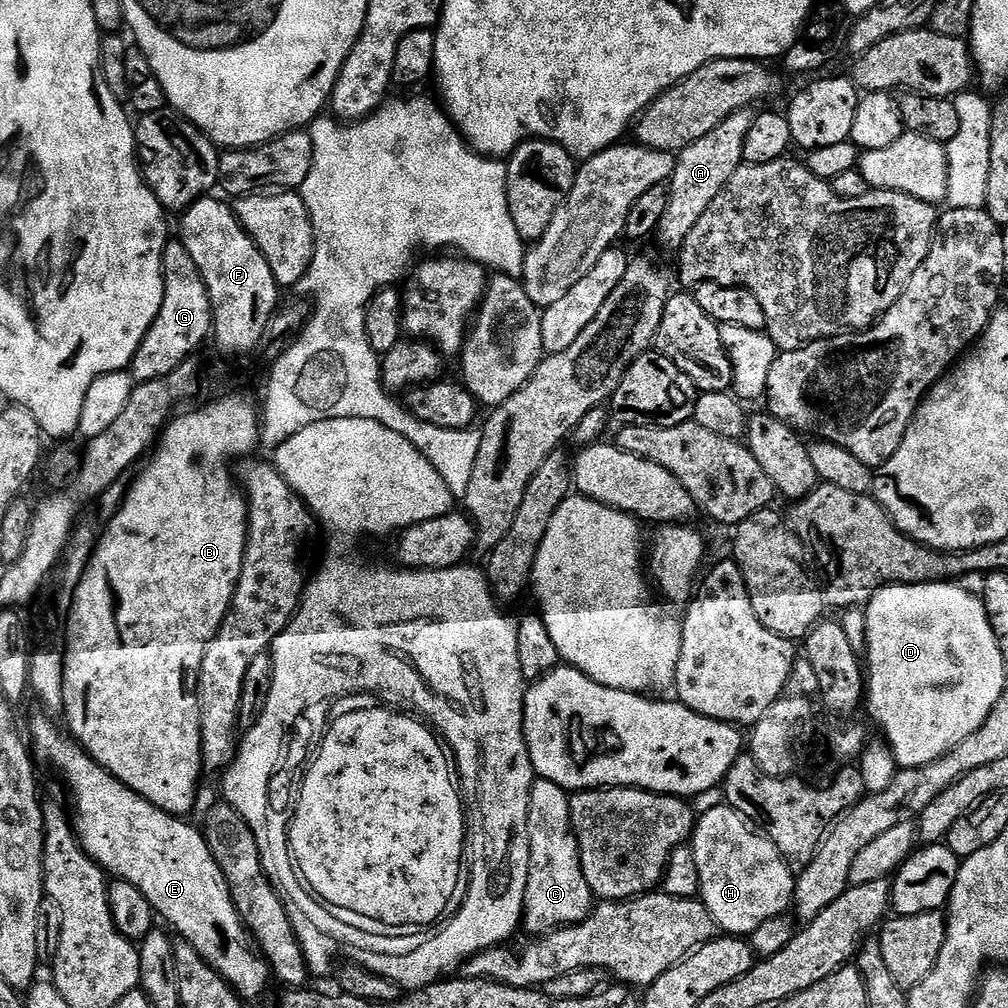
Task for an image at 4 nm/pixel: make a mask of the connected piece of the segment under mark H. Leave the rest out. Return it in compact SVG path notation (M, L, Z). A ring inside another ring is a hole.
M720 802L704 817L695 821L695 829L690 837L690 847L694 854L694 862L698 862L698 878L700 879L699 899L706 910L716 919L717 929L737 938L747 937L762 922L775 916L783 916L793 907L793 896L797 877L787 860L770 842L767 836L753 829L742 814L738 814L727 803Z

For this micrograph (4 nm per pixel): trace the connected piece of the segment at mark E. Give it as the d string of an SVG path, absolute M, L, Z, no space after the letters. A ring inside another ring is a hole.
M44 714L39 715L32 720L30 744L35 755L39 759L41 756L42 759L48 760L49 766L64 779L64 784L72 795L70 823L84 853L100 865L109 877L130 882L130 886L138 886L138 890L146 894L146 902L150 902L157 917L161 921L165 920L169 924L167 927L179 939L192 946L208 966L228 982L236 996L248 1002L258 999L263 994L268 980L270 981L270 969L250 943L250 937L232 901L230 886L205 840L205 833L199 827L196 829L194 825L187 824L187 819L163 812L161 808L127 788L122 781L115 780L61 725L60 729L52 721L55 719Z

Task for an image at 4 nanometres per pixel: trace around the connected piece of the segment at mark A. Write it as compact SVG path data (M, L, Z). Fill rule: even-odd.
M752 108L738 110L718 122L710 134L680 149L672 171L668 205L658 227L658 235L666 247L679 249L689 234L697 231L702 217L715 205L718 197L727 189L733 174L741 168L744 160L744 136L752 125L753 115Z

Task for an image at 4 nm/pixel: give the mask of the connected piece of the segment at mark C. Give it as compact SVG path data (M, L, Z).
M550 778L544 780L537 779L533 783L530 794L528 795L528 885L524 888L524 914L522 917L523 927L529 928L530 931L536 932L532 934L547 934L555 929L565 927L569 924L579 924L580 921L587 918L589 912L594 907L594 895L586 880L583 878L583 872L579 860L579 846L577 844L577 836L572 829L569 793L563 788L559 788Z

